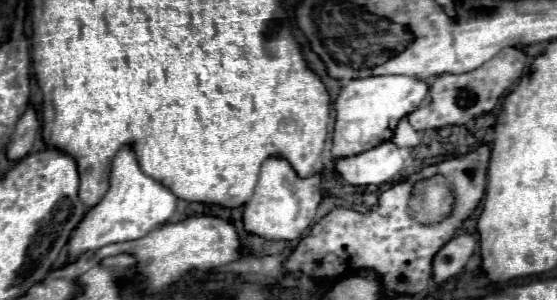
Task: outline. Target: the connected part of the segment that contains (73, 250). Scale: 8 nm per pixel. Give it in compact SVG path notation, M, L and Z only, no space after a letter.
M128 147L120 149L112 163L108 193L98 205L86 211L84 219L80 221L68 243L68 263L74 263L86 251L96 251L110 243L124 243L144 237L146 233L164 225L172 217L176 201L178 199L170 191L166 191L160 183L156 183L154 179L140 171L132 149Z

